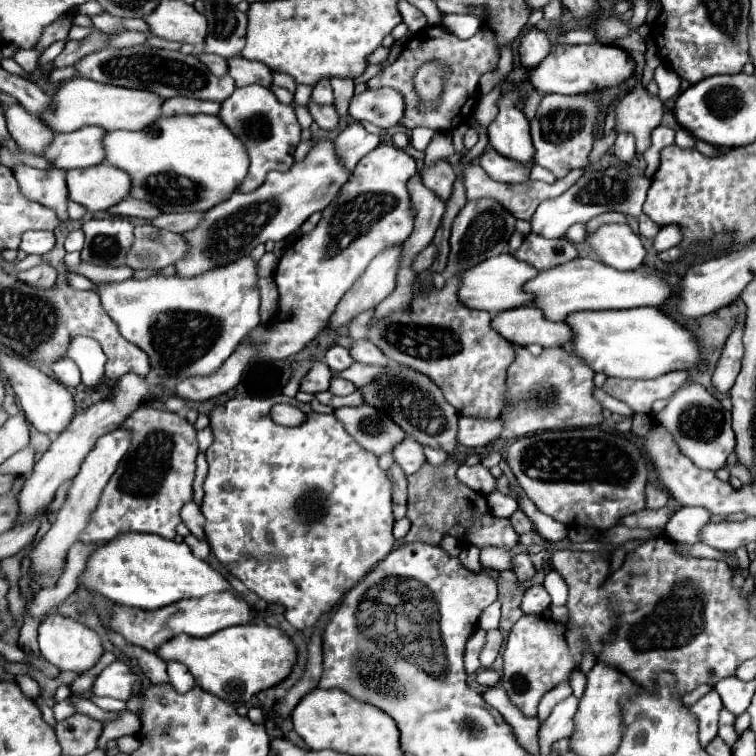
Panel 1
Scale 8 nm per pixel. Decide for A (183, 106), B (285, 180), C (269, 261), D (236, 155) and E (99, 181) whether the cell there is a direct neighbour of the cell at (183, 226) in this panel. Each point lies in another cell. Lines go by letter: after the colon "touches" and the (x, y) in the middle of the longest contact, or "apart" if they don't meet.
A: apart
B: touches (197, 224)
C: apart
D: touches (182, 211)
E: apart

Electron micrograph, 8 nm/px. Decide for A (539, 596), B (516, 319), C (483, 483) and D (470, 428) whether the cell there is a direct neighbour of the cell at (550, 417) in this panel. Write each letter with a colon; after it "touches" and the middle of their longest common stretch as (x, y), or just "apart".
A: apart
B: touches (555, 346)
C: apart
D: touches (502, 428)

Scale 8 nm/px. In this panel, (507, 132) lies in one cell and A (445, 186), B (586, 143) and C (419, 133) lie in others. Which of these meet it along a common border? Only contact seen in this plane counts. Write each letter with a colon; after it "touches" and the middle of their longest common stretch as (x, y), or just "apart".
A: apart
B: touches (531, 140)
C: apart

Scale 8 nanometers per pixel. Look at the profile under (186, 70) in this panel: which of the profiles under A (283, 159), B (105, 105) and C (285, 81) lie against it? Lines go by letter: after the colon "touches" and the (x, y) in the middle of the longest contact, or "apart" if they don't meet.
A: touches (230, 95)
B: touches (123, 86)
C: apart

